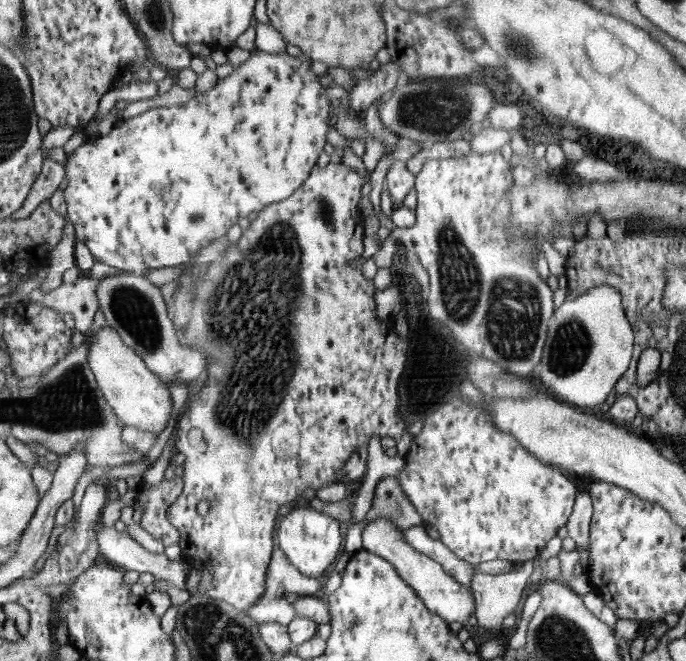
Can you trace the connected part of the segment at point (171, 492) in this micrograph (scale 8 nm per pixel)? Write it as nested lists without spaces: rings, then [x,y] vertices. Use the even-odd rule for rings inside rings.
[[[174,476],[159,484],[138,489],[136,506],[141,506],[144,511],[141,518],[141,526],[152,535],[154,539],[162,542],[164,547],[179,544],[181,540],[180,531],[169,522],[168,506],[176,500],[183,491],[184,482],[182,477]]]

